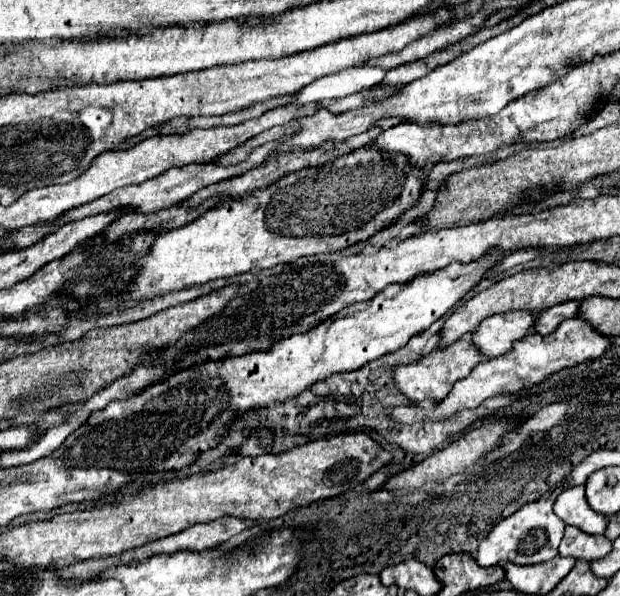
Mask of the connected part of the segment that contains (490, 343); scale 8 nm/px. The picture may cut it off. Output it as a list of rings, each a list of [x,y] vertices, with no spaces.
[[[507,311],[483,319],[471,333],[471,341],[483,357],[499,357],[511,349],[511,345],[527,335],[535,323],[535,315],[527,311]]]

